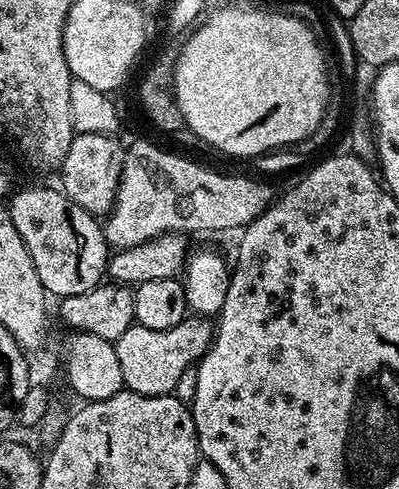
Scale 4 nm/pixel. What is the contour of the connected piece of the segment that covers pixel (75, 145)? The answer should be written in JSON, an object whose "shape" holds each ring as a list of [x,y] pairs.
{"shape":[[[77,134],[66,152],[66,160],[60,165],[59,185],[68,198],[82,209],[97,216],[107,215],[114,207],[123,170],[125,143],[110,134]]]}

